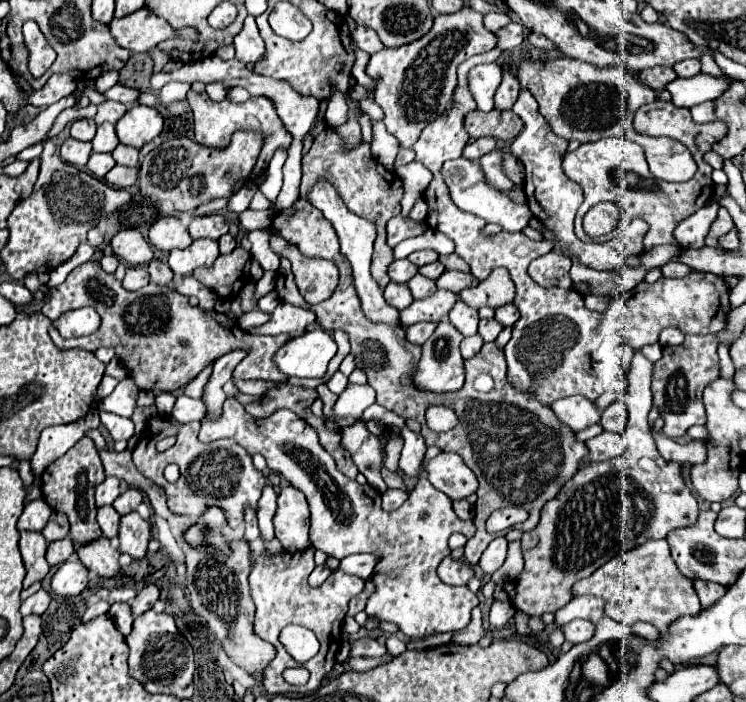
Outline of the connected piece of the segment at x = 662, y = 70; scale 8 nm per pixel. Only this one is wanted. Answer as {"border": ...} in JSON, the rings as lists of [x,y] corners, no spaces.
{"border":[[[651,67],[651,69],[645,69],[639,73],[639,79],[655,91],[665,89],[665,85],[671,83],[675,77],[677,75],[675,75],[673,67]]]}

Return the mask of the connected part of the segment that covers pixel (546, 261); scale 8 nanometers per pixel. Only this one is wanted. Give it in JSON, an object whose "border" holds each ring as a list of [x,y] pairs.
{"border":[[[551,251],[529,265],[529,275],[543,287],[571,287],[571,259]]]}

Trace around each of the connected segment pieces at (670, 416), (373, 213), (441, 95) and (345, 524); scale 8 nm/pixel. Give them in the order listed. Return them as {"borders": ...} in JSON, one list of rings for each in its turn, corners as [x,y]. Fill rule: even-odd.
{"borders":[[[[685,335],[685,341],[677,347],[665,347],[663,357],[655,363],[653,371],[653,403],[659,407],[665,427],[663,433],[671,439],[683,437],[689,427],[705,425],[705,407],[701,401],[703,389],[719,377],[717,357],[719,335]]],[[[331,127],[327,131],[321,131],[315,137],[315,143],[307,155],[303,155],[303,179],[301,179],[301,197],[307,197],[307,191],[319,181],[325,179],[335,185],[337,193],[341,193],[341,199],[345,201],[347,209],[353,211],[359,217],[371,219],[377,225],[377,241],[375,241],[375,251],[373,251],[373,263],[371,263],[371,275],[373,279],[385,287],[391,279],[387,275],[387,267],[395,261],[393,249],[385,243],[385,225],[393,215],[401,213],[401,197],[403,197],[403,181],[387,171],[369,151],[369,145],[363,141],[359,147],[353,147],[349,151],[343,149],[343,139],[339,133]]],[[[465,3],[457,13],[437,15],[433,29],[425,37],[405,47],[381,49],[371,55],[371,77],[377,79],[375,101],[383,107],[387,131],[397,137],[401,147],[411,147],[423,127],[447,109],[457,85],[455,71],[459,63],[477,53],[491,51],[495,45],[497,37],[485,29],[483,13]]],[[[227,399],[223,403],[223,413],[219,419],[205,419],[201,423],[199,441],[211,443],[213,439],[225,439],[233,437],[239,445],[247,449],[249,455],[261,453],[267,461],[267,467],[279,475],[283,475],[293,487],[301,489],[309,501],[311,507],[311,543],[315,549],[325,551],[329,557],[343,559],[353,553],[375,553],[381,557],[381,561],[375,567],[373,581],[377,585],[377,591],[367,601],[367,623],[365,627],[369,631],[379,629],[377,625],[381,621],[395,621],[403,627],[403,633],[411,639],[423,639],[433,633],[449,633],[459,631],[471,621],[471,609],[479,605],[479,599],[475,593],[471,593],[467,587],[451,587],[441,583],[437,577],[437,567],[443,561],[443,557],[449,555],[449,535],[451,533],[463,533],[465,537],[475,535],[475,523],[473,521],[461,521],[453,507],[451,499],[437,491],[425,477],[419,479],[415,489],[411,491],[409,499],[397,509],[397,511],[383,511],[381,509],[381,493],[373,489],[371,485],[359,485],[357,481],[351,481],[345,477],[337,465],[335,459],[321,447],[317,433],[313,427],[303,423],[301,417],[297,417],[289,409],[279,409],[267,419],[253,419],[247,415],[243,405],[235,399]]]]}

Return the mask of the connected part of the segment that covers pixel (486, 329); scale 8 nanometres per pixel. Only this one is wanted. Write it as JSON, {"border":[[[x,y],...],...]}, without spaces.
{"border":[[[481,319],[479,321],[479,335],[489,343],[489,341],[495,341],[497,335],[501,333],[503,325],[497,323],[497,319]]]}

